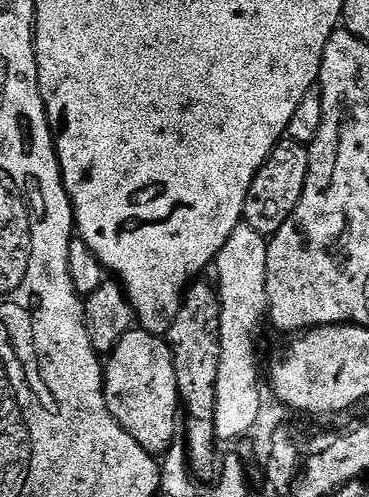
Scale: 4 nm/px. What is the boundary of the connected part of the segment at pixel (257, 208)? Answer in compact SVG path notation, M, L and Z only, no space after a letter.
M288 139L281 140L271 151L271 155L259 167L245 200L244 224L259 231L265 238L270 238L287 223L287 219L295 211L299 199L303 195L303 187L307 183L307 167L309 166L308 148Z

